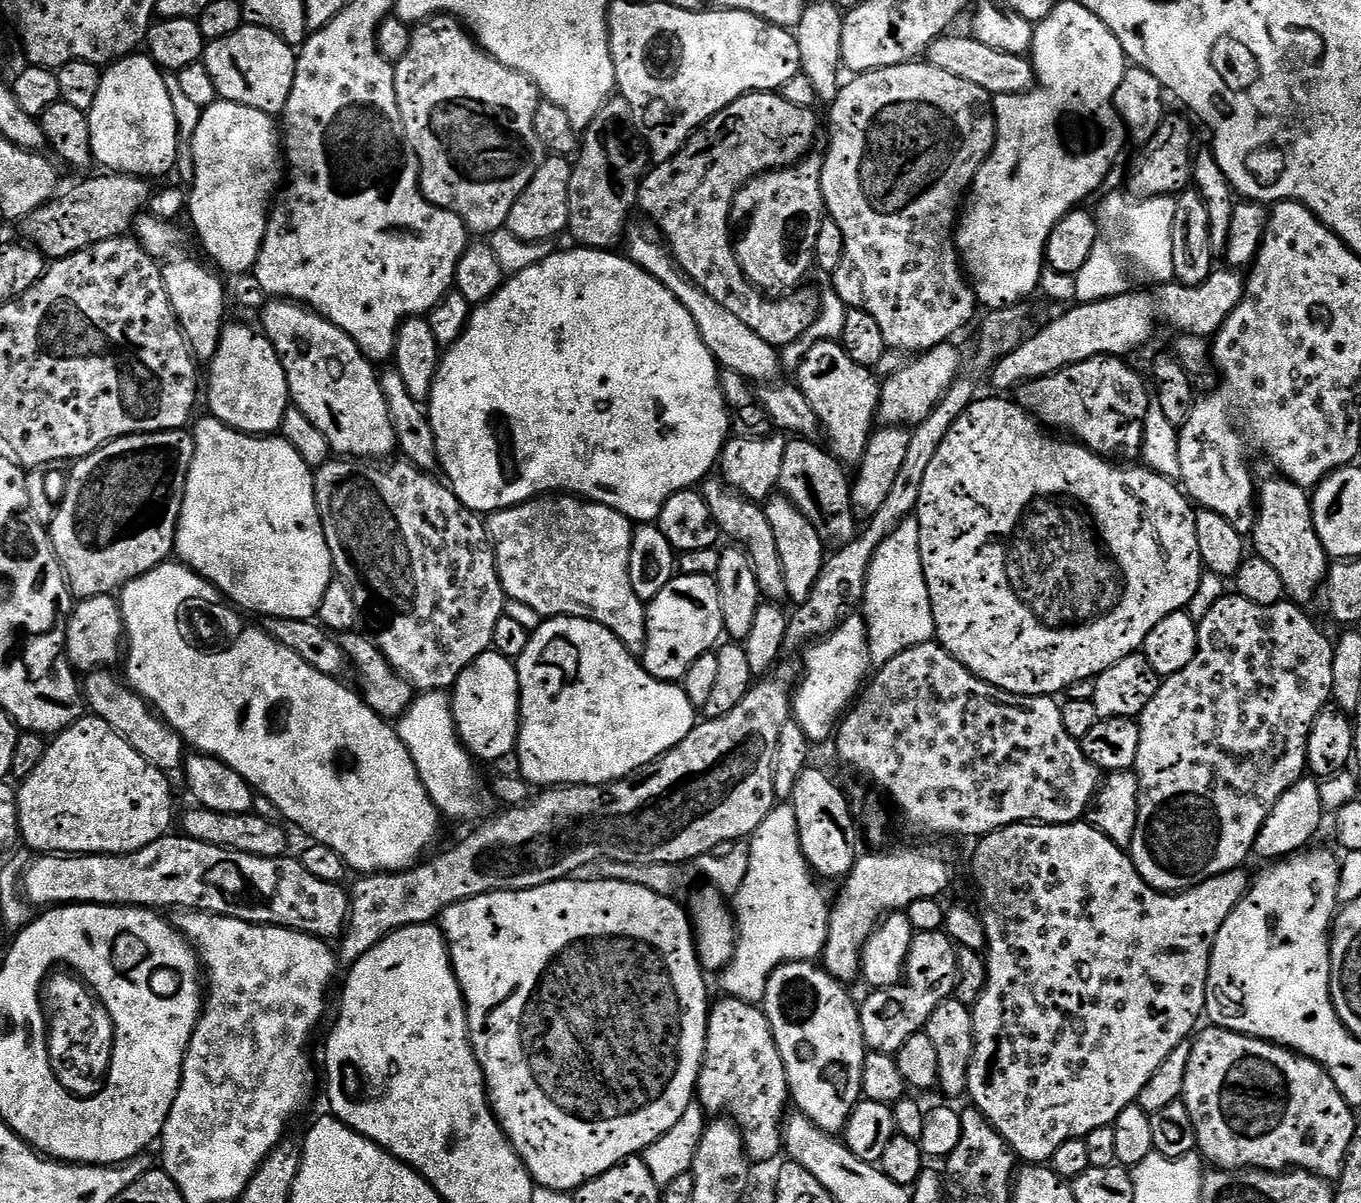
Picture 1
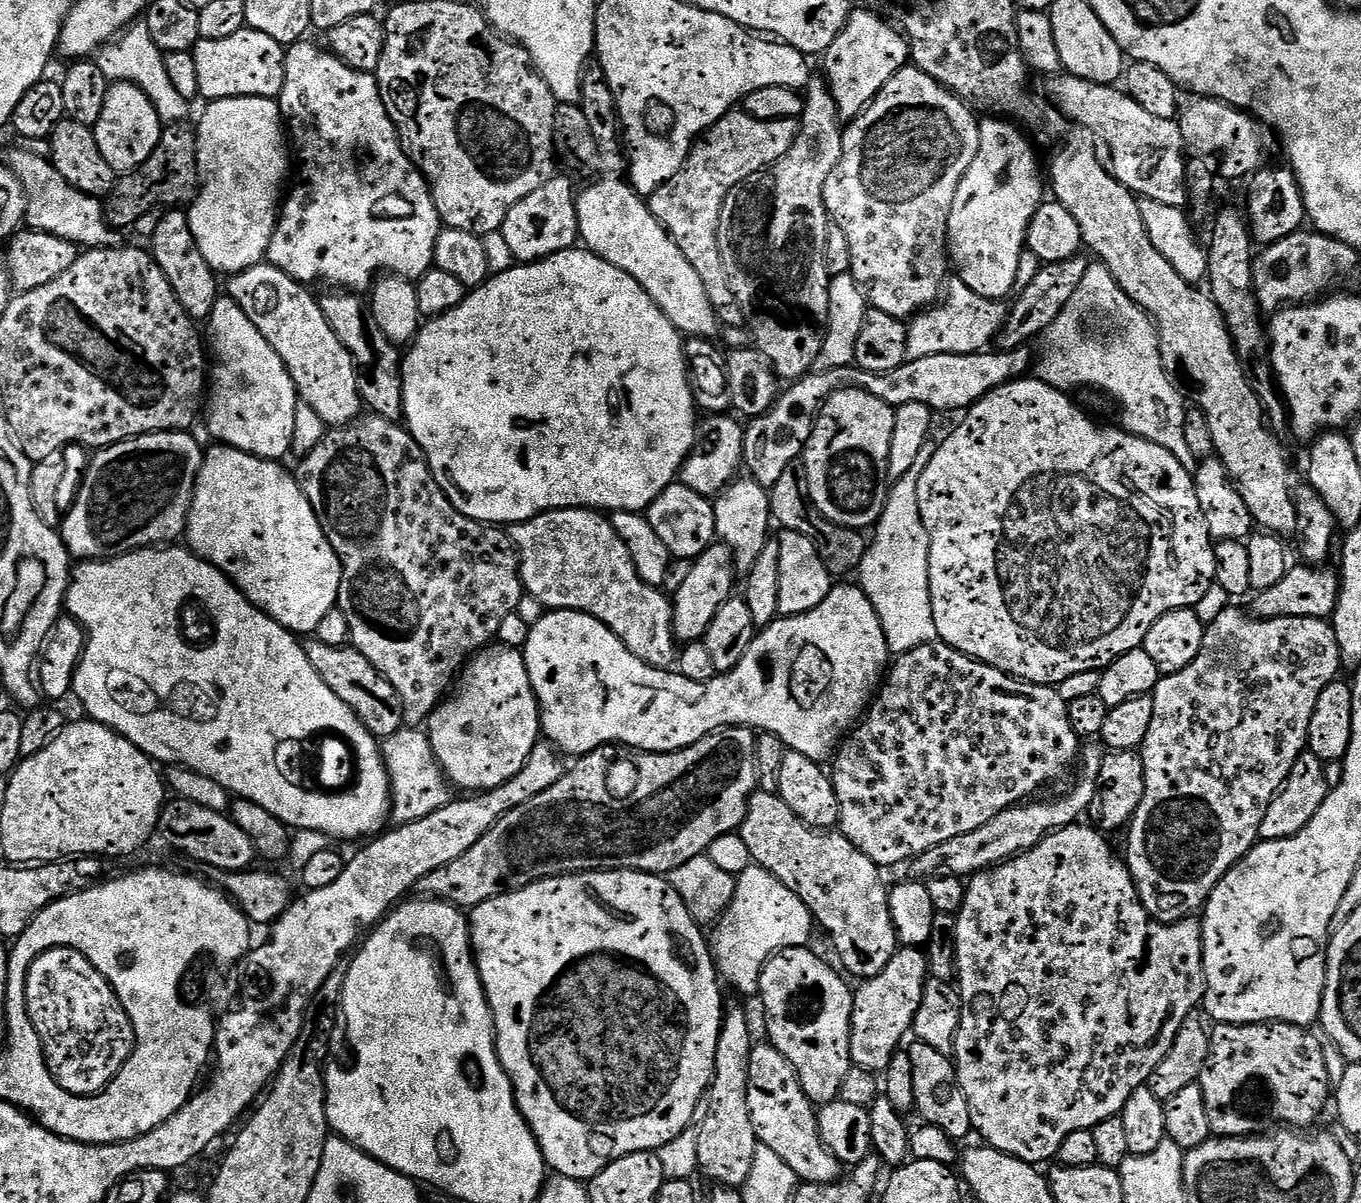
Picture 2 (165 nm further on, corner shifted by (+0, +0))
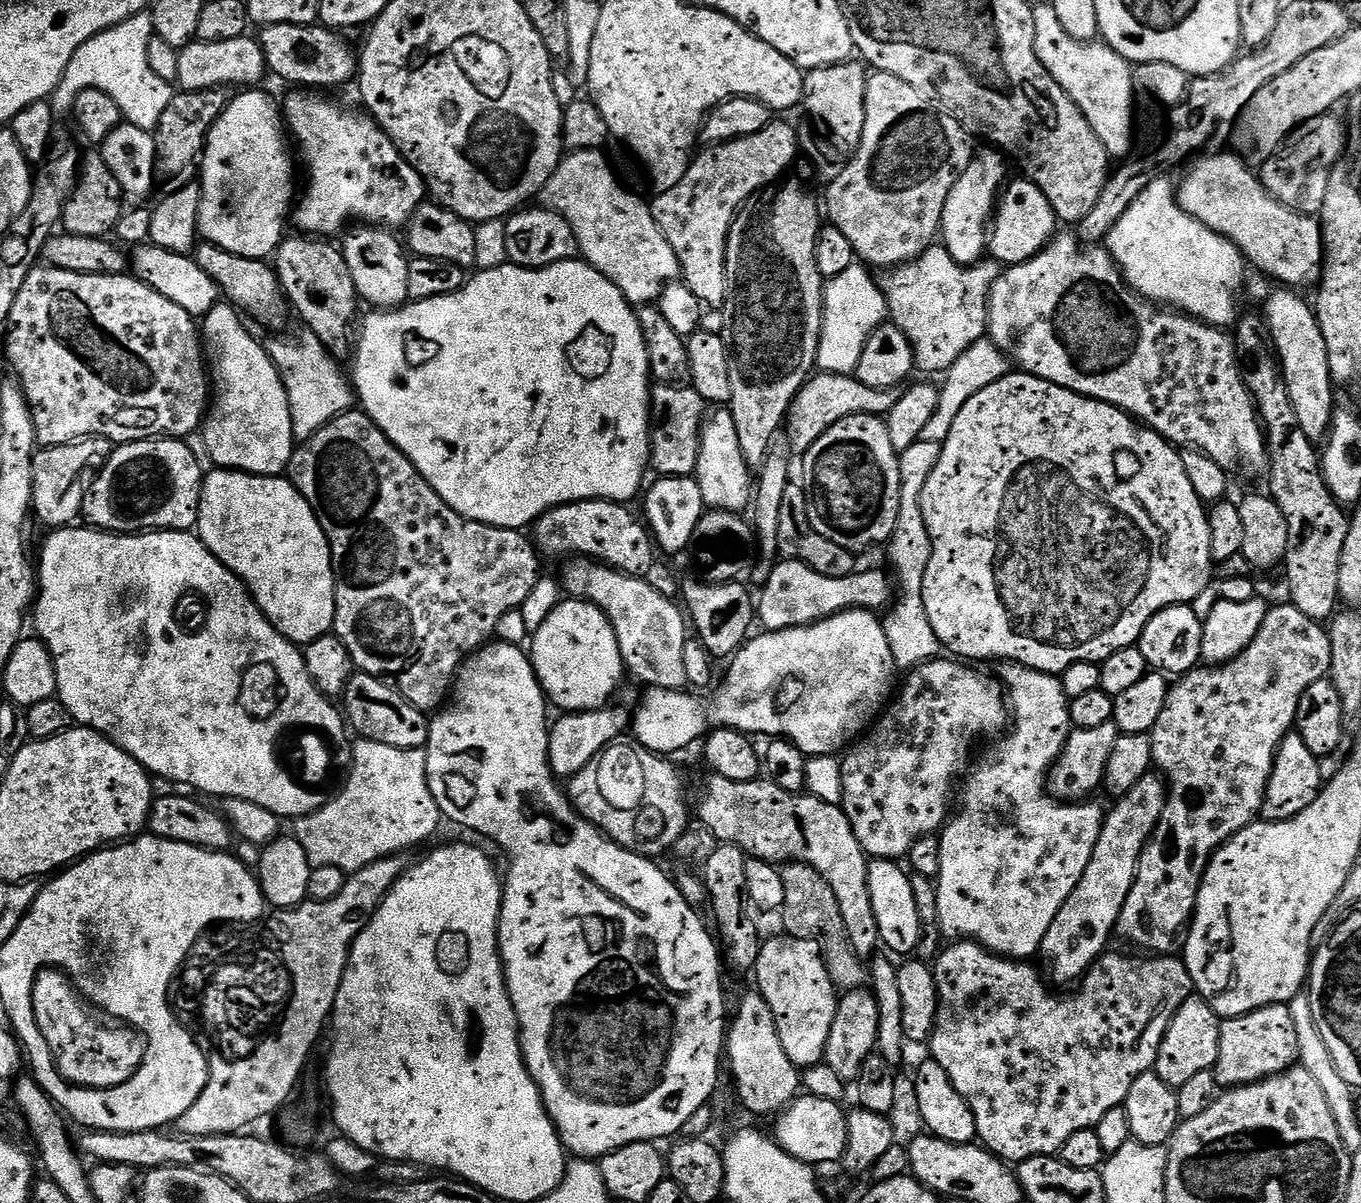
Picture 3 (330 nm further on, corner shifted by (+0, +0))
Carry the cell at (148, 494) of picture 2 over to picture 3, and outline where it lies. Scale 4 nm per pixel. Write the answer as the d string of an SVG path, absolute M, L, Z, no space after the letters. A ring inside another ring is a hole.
M153 438L150 440L135 440L134 442L130 442L129 444L122 444L111 449L112 457L109 458L108 461L104 464L104 469L101 470L100 473L97 474L96 477L91 477L90 483L87 485L86 491L84 493L84 510L82 513L83 519L87 521L91 527L99 528L101 532L114 532L117 534L139 534L142 532L187 532L189 530L195 529L196 523L198 522L198 514L200 513L200 492L204 488L204 477L206 473L202 471L202 469L198 466L198 462L194 458L194 454L190 454L190 450L188 449L187 443L183 439L180 438Z

